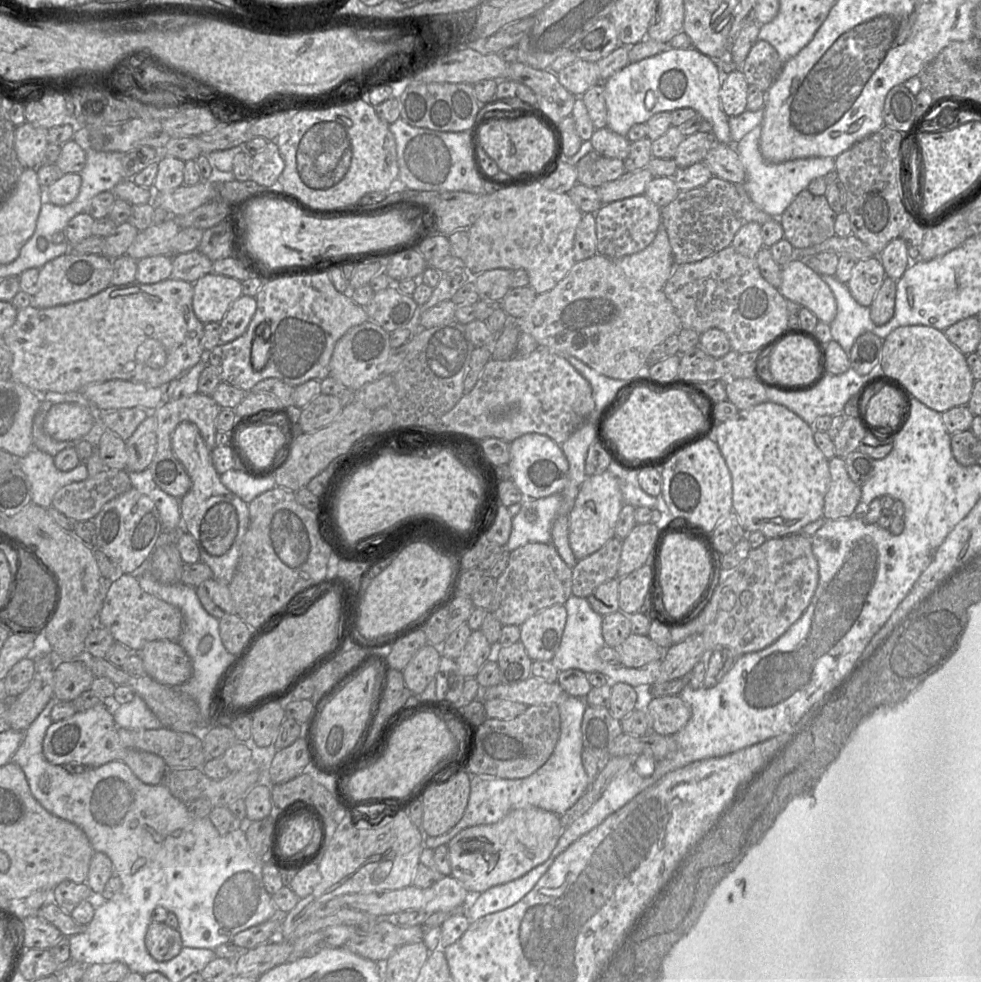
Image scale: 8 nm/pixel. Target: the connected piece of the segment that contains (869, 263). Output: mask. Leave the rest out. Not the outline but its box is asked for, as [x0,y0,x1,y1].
[847,256,886,307]

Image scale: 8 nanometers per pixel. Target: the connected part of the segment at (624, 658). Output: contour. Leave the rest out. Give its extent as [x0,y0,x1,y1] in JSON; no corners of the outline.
[612,633,664,668]

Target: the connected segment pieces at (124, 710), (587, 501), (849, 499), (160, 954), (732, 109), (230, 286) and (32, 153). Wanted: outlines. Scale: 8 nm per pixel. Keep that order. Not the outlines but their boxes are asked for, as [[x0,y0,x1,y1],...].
[[111,695,163,730],[569,471,623,561],[823,457,861,520],[145,922,183,962],[720,69,748,117],[192,273,242,323],[15,122,48,169]]

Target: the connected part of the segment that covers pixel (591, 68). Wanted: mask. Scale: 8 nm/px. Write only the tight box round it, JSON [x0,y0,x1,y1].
[557,59,600,97]

